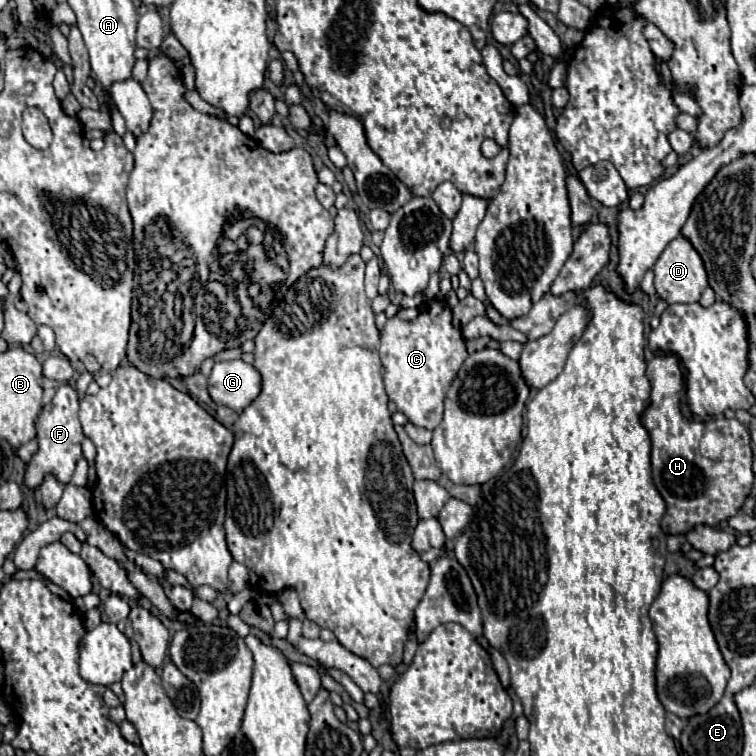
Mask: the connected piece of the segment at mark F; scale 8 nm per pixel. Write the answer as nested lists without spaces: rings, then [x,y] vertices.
[[[61,384],[57,388],[57,394],[53,396],[53,400],[43,406],[43,410],[39,412],[39,416],[35,420],[39,448],[33,454],[33,458],[25,464],[23,484],[27,488],[39,488],[43,484],[45,476],[49,476],[49,474],[53,474],[57,478],[57,482],[61,482],[61,484],[67,484],[71,480],[75,464],[83,456],[81,442],[85,438],[83,430],[81,430],[81,422],[77,418],[77,412],[79,412],[79,394],[77,394],[77,390],[71,384]]]

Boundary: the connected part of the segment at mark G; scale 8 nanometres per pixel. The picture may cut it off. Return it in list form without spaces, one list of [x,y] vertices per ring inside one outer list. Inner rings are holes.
[[[243,360],[215,362],[209,376],[209,394],[217,404],[243,412],[261,392],[261,374]]]

